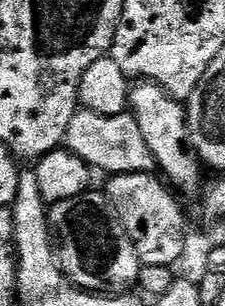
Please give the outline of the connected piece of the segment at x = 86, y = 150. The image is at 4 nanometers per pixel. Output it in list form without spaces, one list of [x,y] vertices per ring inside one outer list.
[[[79,110],[71,118],[71,126],[67,126],[64,147],[79,154],[79,158],[83,158],[83,162],[87,162],[98,173],[109,172],[122,176],[128,172],[153,172],[155,168],[151,150],[147,150],[147,141],[132,114],[104,116]]]

